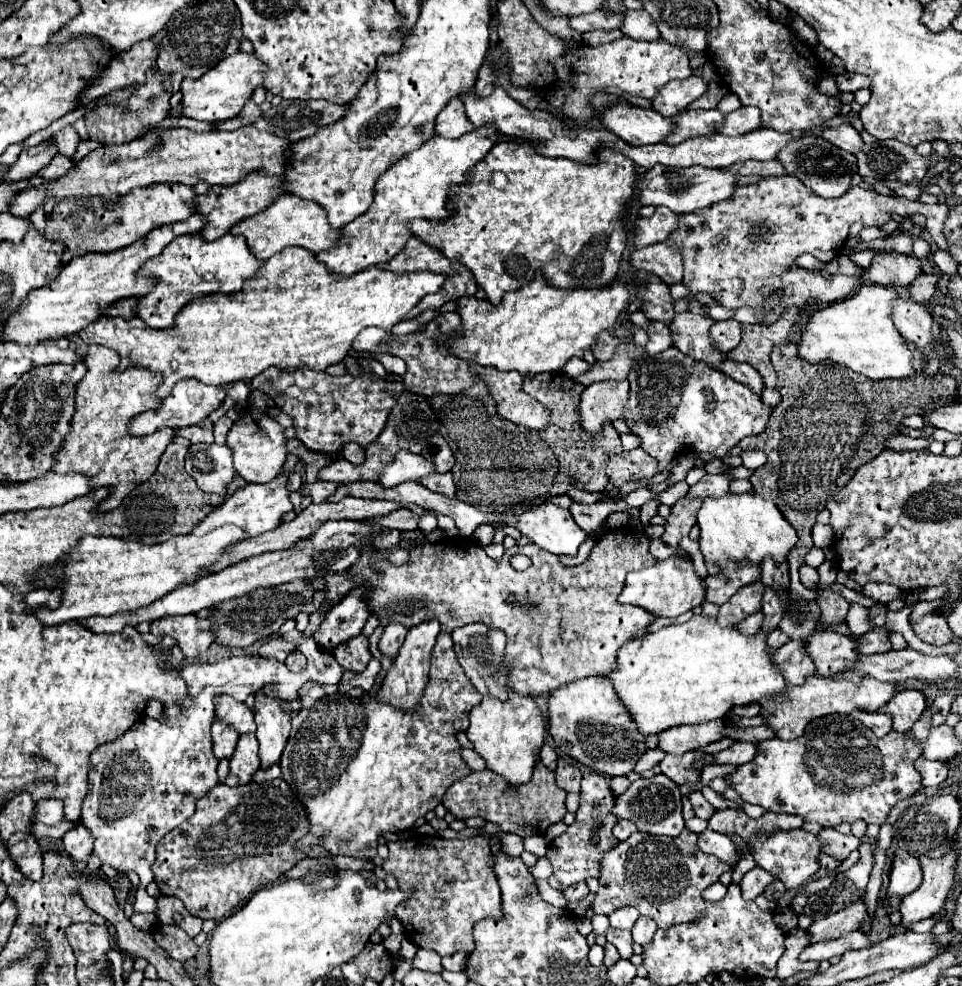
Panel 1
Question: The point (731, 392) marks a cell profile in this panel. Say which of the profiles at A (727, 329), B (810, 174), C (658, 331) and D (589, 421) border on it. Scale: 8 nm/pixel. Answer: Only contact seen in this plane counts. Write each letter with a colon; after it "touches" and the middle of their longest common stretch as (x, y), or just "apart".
A: apart
B: apart
C: touches (658, 352)
D: touches (627, 399)

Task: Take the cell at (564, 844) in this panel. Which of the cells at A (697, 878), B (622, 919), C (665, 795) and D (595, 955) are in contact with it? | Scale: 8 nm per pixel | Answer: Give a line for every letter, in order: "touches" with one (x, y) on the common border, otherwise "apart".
A: touches (602, 860)
B: apart
C: touches (613, 809)
D: apart

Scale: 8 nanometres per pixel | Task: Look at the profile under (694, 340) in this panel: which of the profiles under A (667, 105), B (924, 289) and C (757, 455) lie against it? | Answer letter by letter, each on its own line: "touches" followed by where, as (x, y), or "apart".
A: apart
B: apart
C: apart

